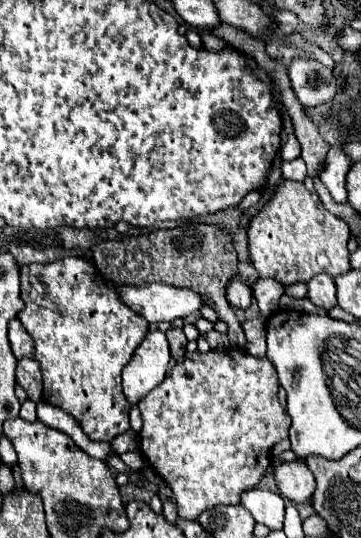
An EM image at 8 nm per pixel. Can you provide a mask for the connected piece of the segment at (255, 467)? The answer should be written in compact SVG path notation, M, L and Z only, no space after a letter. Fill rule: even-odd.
M227 347L207 353L185 353L185 359L171 369L165 381L137 403L143 417L143 429L139 433L141 449L153 469L173 489L181 519L195 521L205 509L237 505L241 495L257 487L265 477L271 465L271 449L289 431L289 415L277 399L277 389L277 371L267 357L255 357L249 351Z

